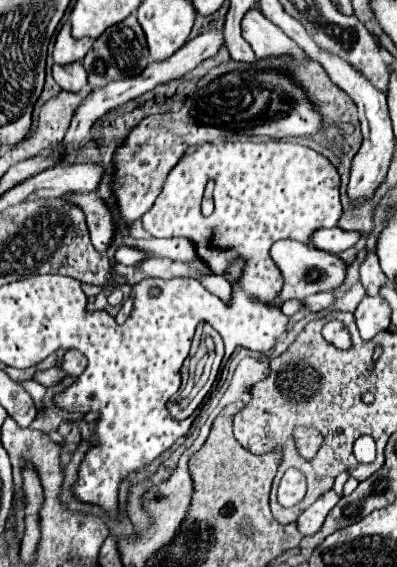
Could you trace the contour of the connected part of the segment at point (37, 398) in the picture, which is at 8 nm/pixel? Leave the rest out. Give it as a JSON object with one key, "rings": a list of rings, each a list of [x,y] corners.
{"rings":[[[22,382],[22,388],[28,390],[28,394],[32,396],[32,400],[36,402],[36,408],[38,412],[44,412],[46,406],[44,406],[44,394],[46,394],[46,386],[38,384],[38,382]]]}

